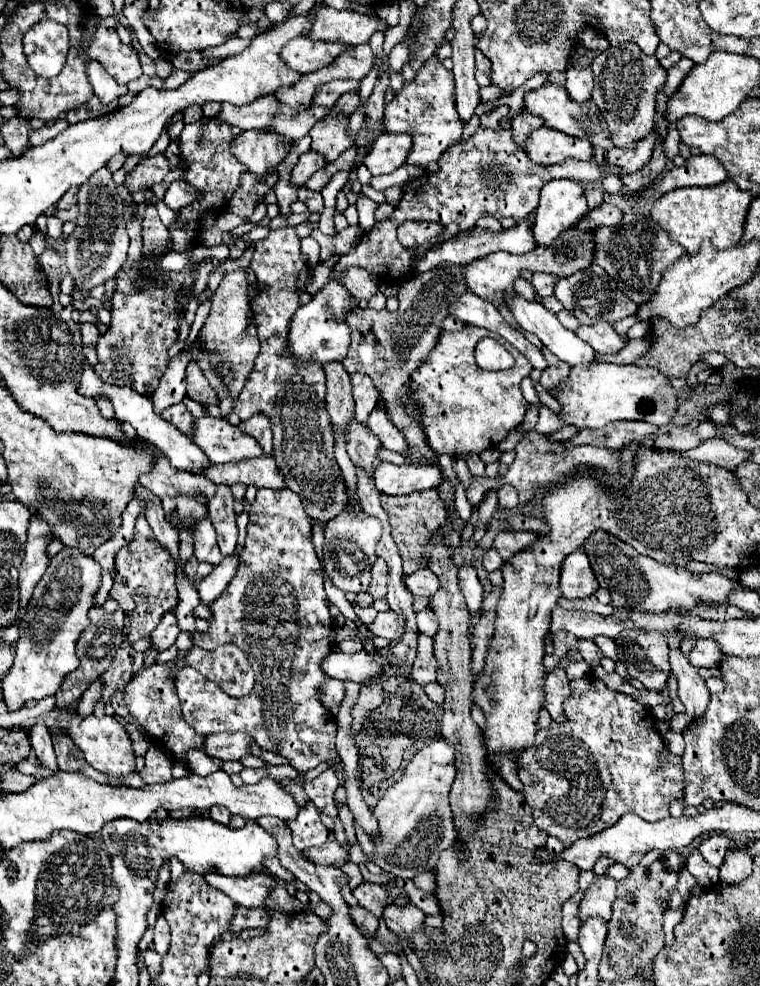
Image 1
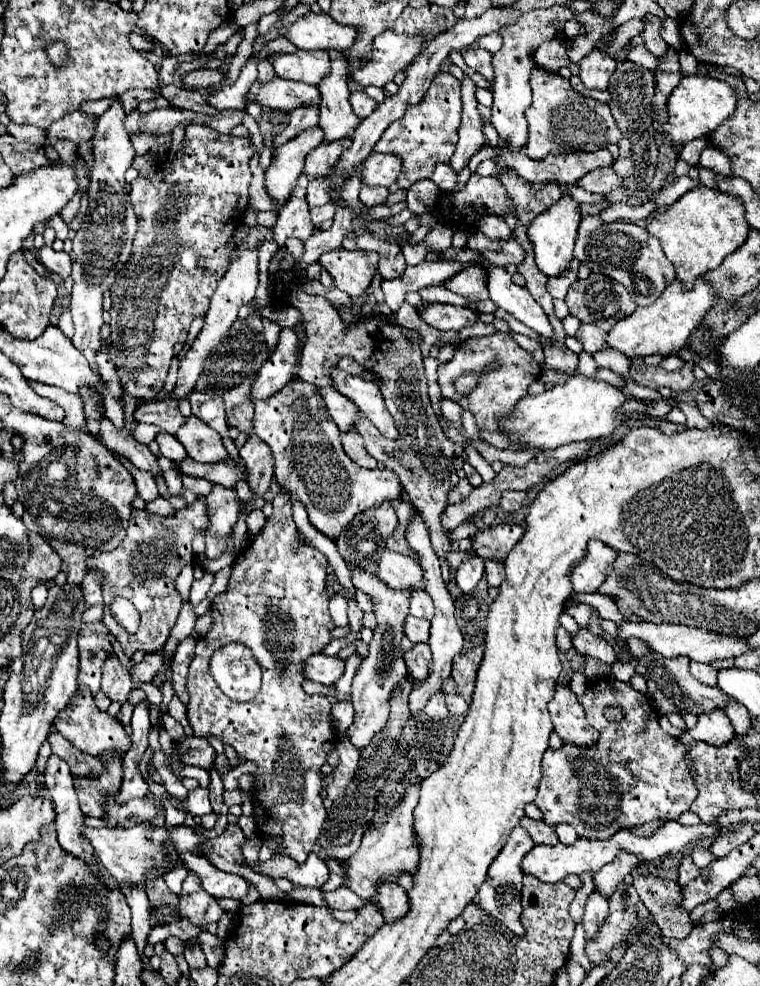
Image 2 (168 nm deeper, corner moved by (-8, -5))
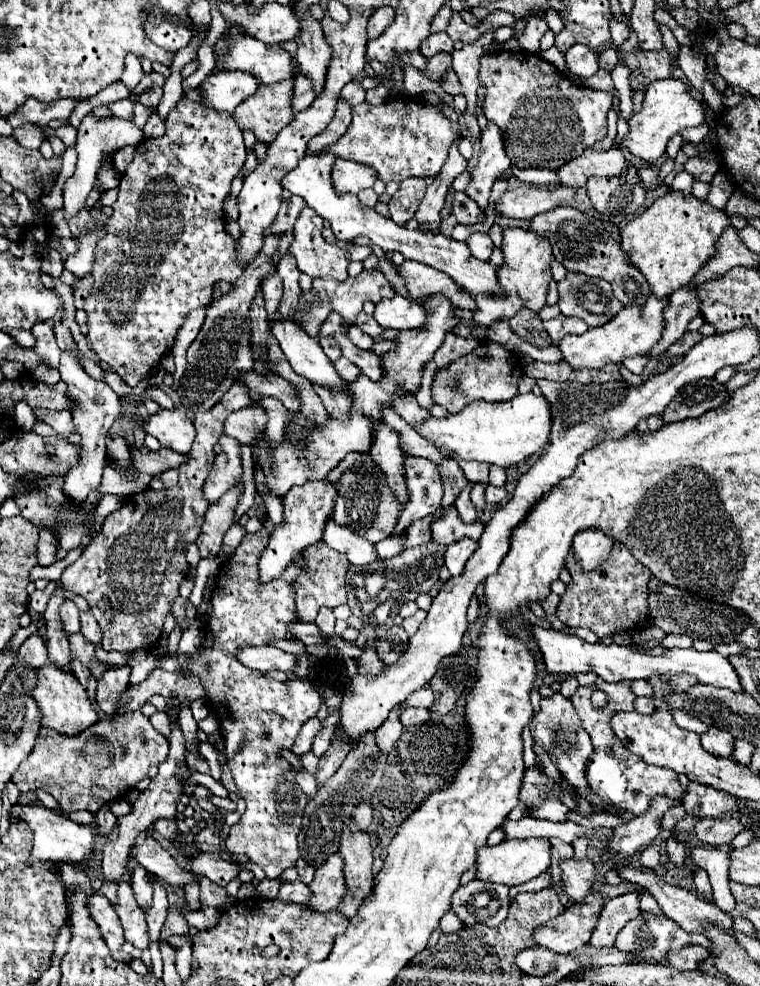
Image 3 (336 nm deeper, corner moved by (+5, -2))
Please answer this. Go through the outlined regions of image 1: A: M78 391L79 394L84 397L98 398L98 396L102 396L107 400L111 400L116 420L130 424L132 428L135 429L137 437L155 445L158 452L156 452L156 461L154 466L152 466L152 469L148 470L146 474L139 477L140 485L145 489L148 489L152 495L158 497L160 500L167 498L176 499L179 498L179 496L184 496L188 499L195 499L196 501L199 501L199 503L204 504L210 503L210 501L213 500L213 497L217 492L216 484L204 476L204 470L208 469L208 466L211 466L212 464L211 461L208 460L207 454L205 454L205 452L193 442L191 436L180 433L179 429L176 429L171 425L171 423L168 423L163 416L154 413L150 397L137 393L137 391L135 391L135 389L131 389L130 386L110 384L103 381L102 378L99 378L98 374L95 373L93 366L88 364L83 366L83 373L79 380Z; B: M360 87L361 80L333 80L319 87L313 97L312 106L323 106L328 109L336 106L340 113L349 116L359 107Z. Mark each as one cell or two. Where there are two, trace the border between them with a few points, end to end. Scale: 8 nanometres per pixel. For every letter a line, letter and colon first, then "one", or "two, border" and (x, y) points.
A: two, border (158, 452), (160, 451), (179, 470), (203, 474)
B: two, border (357, 92), (345, 92), (335, 102), (335, 105)

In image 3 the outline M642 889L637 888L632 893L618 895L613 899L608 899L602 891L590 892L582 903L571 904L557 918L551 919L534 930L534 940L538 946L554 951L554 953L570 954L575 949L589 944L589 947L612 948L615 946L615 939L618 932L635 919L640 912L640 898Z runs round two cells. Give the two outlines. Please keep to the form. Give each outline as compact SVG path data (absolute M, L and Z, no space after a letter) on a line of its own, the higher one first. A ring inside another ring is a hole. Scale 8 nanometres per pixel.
M637 888L632 893L618 895L607 901L592 936L589 947L612 948L615 946L615 939L618 932L635 919L640 912L640 898L642 889Z
M602 891L590 892L582 903L571 904L562 915L536 927L534 940L538 946L560 954L570 954L589 944L608 900Z

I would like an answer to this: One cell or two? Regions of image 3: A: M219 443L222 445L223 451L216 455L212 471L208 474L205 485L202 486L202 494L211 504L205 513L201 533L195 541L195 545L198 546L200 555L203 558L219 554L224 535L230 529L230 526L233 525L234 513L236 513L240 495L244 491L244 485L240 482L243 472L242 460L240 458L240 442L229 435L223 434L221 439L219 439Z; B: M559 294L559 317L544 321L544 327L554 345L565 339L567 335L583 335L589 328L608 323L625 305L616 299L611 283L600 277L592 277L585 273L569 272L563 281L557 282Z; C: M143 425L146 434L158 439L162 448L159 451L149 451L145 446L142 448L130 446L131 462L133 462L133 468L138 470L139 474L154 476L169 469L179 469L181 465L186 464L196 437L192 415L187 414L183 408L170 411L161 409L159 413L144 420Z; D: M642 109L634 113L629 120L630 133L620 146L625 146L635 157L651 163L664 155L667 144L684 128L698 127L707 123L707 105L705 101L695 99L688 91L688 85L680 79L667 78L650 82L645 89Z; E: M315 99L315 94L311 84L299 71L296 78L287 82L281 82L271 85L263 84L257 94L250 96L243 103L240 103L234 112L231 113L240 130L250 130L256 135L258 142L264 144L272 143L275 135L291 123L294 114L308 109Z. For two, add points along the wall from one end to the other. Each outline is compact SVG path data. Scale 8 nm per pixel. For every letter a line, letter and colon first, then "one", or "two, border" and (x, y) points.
A: two, border (239, 482), (235, 483), (216, 502), (211, 504)
B: two, border (561, 314), (581, 318), (588, 328)
C: two, border (162, 447), (170, 448), (188, 456)
D: one
E: two, border (293, 80), (290, 92), (290, 105), (294, 113)

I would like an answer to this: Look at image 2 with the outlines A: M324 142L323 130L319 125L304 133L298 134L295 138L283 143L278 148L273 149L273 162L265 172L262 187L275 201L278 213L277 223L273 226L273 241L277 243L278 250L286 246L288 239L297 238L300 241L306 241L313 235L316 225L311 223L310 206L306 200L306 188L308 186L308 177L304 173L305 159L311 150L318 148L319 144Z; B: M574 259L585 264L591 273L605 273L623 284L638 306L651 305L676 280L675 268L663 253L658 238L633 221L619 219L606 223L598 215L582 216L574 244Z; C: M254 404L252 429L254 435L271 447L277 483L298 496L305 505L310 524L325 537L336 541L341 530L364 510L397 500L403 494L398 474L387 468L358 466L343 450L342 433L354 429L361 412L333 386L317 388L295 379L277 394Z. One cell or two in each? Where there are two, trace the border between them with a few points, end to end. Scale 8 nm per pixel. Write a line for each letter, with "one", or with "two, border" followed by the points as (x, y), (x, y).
A: two, border (304, 173), (297, 179), (293, 192), (276, 211)
B: one
C: two, border (317, 388), (317, 393), (325, 405), (328, 416), (341, 433)

